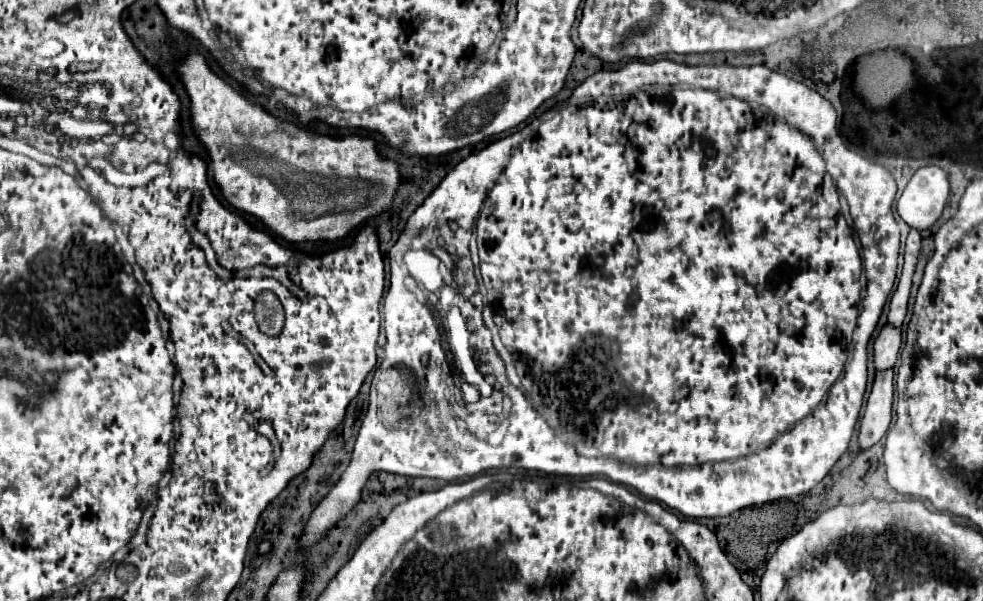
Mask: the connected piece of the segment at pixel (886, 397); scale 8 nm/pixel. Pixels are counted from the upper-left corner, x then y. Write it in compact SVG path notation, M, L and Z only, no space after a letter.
M881 370L875 376L867 408L861 420L859 444L861 448L869 448L877 444L891 424L891 402L893 402L893 370Z

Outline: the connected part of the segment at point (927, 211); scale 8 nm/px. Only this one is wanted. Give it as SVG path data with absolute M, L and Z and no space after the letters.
M923 166L909 180L903 190L897 212L899 216L917 230L931 228L949 198L949 178L939 166Z

